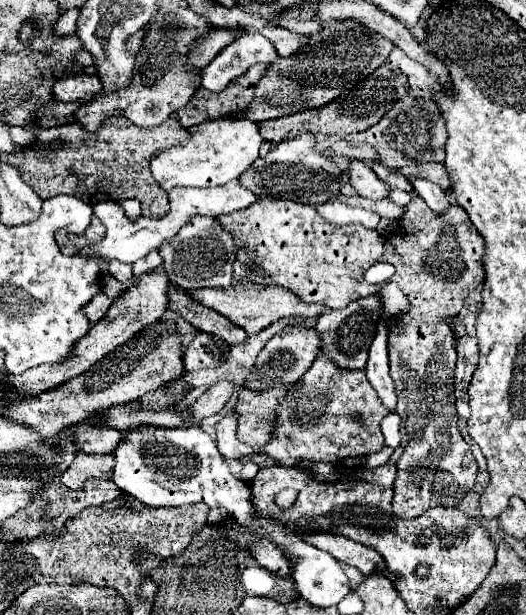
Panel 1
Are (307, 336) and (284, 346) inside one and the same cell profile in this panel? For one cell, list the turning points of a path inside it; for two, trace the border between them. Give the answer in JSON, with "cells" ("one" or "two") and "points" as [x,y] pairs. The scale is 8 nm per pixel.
{"cells":"one","points":[[295,338]]}

